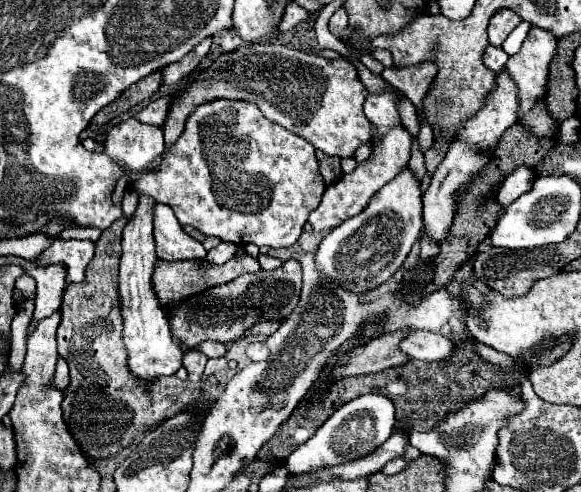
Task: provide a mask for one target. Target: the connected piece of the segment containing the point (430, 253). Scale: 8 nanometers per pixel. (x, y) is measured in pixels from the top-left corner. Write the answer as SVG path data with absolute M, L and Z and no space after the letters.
M422 232L420 237L420 258L423 260L432 260L438 253L439 247L435 242L429 240L425 232Z

